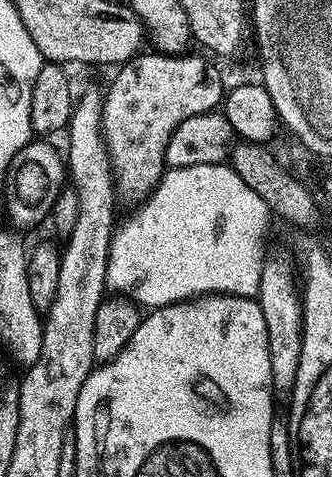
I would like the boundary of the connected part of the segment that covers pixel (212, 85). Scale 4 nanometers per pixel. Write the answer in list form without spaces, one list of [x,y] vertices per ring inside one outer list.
[[[138,53],[116,68],[117,76],[110,81],[109,92],[104,92],[101,105],[101,133],[105,136],[105,149],[109,154],[109,166],[112,168],[116,194],[120,198],[122,195],[125,199],[137,199],[136,201],[148,199],[156,189],[157,182],[165,174],[165,154],[175,129],[187,117],[214,110],[223,99],[221,75],[204,59],[204,54],[145,54]]]

